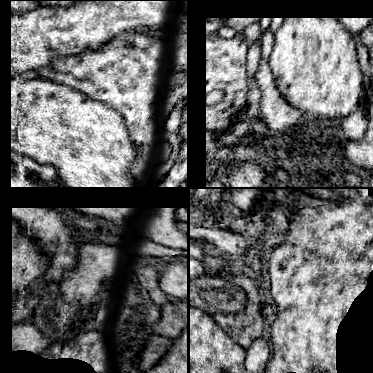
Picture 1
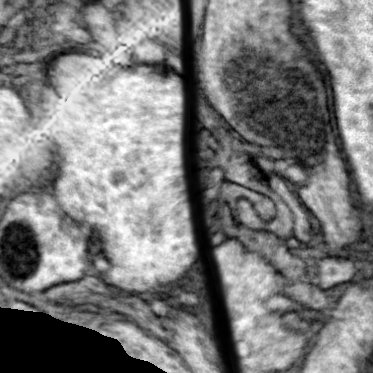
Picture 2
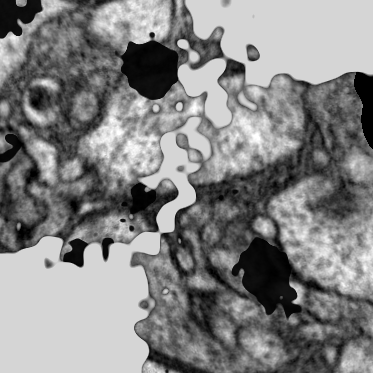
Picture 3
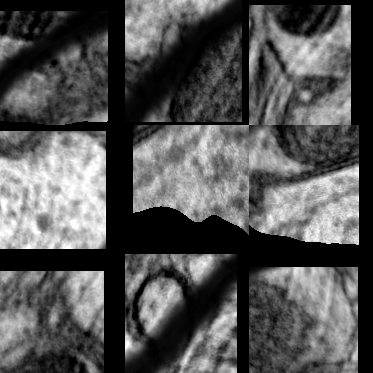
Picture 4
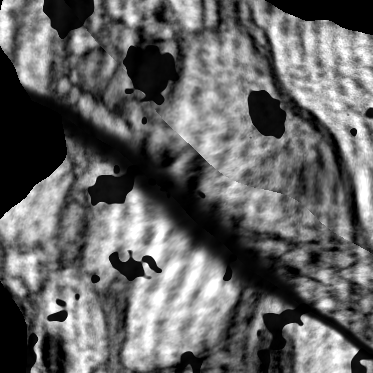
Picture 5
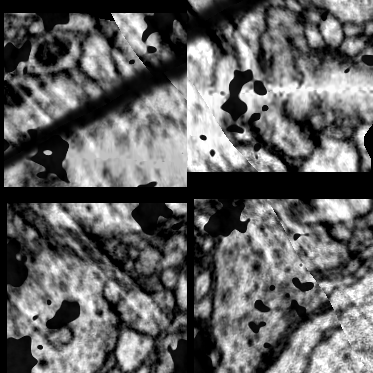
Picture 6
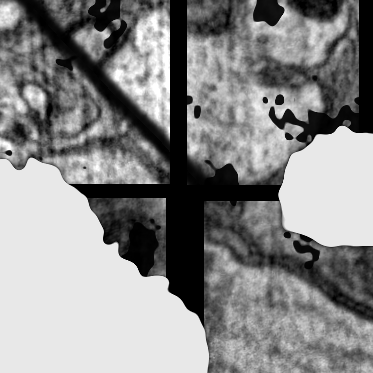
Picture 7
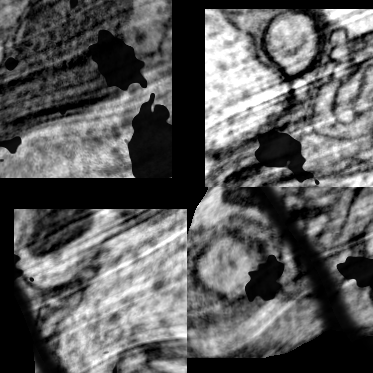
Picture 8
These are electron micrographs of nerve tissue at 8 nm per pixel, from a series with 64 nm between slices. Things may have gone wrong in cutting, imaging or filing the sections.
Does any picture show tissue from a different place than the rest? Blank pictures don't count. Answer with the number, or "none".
1

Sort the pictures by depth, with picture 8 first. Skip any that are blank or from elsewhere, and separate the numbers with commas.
8, 4, 2, 7, 5, 3, 6

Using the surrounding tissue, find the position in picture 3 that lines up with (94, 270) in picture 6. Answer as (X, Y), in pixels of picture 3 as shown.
(274, 204)

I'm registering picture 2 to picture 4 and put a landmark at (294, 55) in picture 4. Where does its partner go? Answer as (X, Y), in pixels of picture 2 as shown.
(59, 270)

